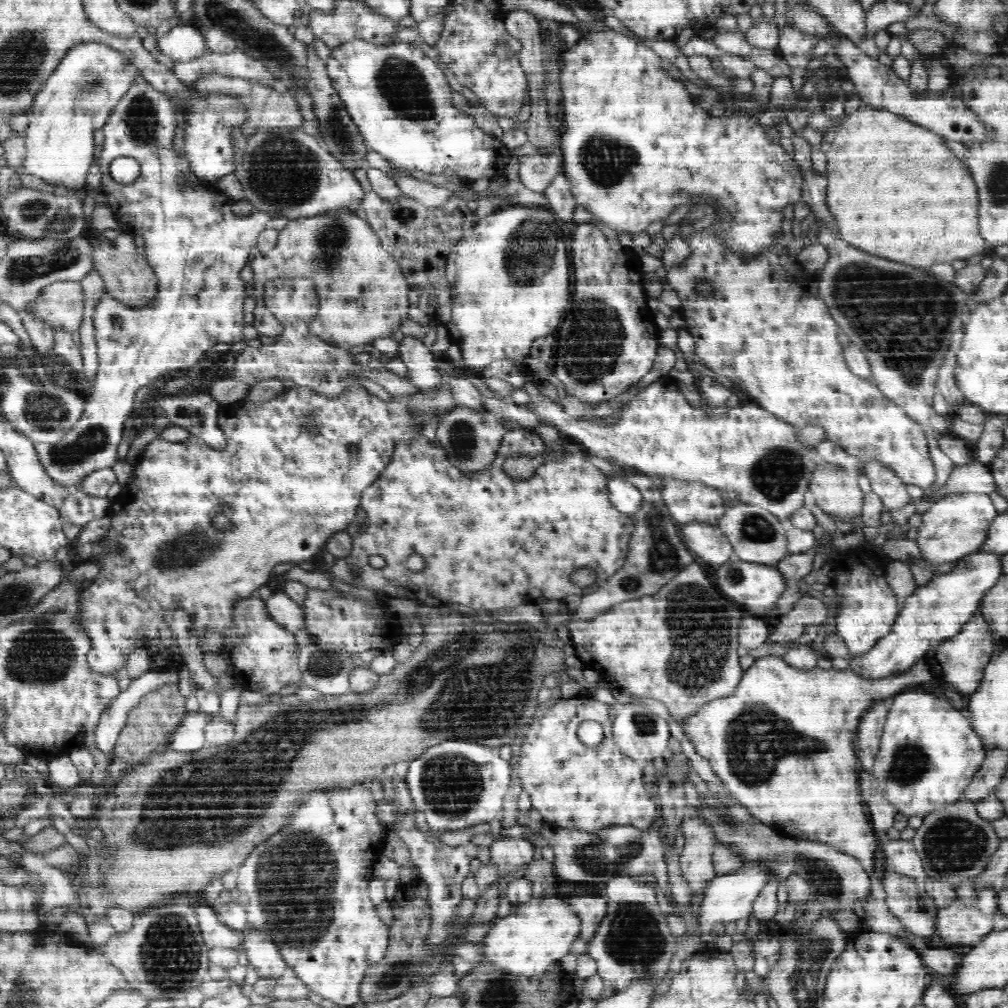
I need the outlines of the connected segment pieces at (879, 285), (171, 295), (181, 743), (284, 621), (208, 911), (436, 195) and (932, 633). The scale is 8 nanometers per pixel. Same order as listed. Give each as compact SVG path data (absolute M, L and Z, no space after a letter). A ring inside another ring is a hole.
M800 170L800 179L802 179L800 182L802 198L810 207L809 217L812 218L813 228L817 233L816 242L825 246L829 252L829 258L821 274L817 276L820 298L826 298L825 305L828 306L830 314L834 314L834 322L842 326L851 344L856 345L866 355L872 371L871 380L884 396L905 410L906 414L922 428L930 426L941 434L947 434L952 428L952 417L936 414L933 409L933 398L938 391L937 378L940 365L950 350L952 338L956 340L960 336L971 314L974 293L958 290L952 281L942 279L940 284L936 276L928 274L926 270L906 266L900 262L890 262L884 258L874 258L870 254L862 254L860 250L854 250L848 242L840 240L838 226L834 226L834 218L830 218L831 212L826 204L827 174L823 175L814 170L811 172Z
M143 79L137 81L125 95L103 126L104 144L98 148L96 154L102 178L101 198L110 208L122 212L122 216L132 216L134 212L134 218L119 218L120 224L132 224L134 228L140 228L138 232L132 232L132 236L144 236L144 239L148 236L148 242L145 242L146 259L157 278L162 278L162 282L159 280L159 286L162 284L162 298L158 298L158 304L154 302L146 308L136 309L113 299L106 292L94 308L92 320L96 328L100 368L96 376L96 386L92 388L92 396L88 396L85 404L86 410L58 442L34 443L46 474L56 484L70 489L70 492L78 486L80 477L111 467L117 461L124 420L132 412L136 392L142 386L152 384L162 372L194 367L204 356L204 352L218 342L233 344L244 341L244 288L248 290L248 286L244 286L246 283L240 278L240 270L250 261L258 236L271 225L273 219L256 208L247 216L236 216L232 210L234 199L226 193L214 194L202 190L202 186L198 190L182 190L184 182L180 178L182 174L190 172L192 163L189 162L188 155L184 158L182 152L174 152L172 142L176 136L178 118L173 99ZM120 156L130 156L140 163L141 174L135 183L119 184L112 179L109 172L110 162Z
M202 711L187 712L182 718L182 724L176 726L172 736L173 752L190 753L204 747L205 726L210 716Z
M282 592L272 594L263 604L266 604L266 612L270 613L274 622L293 635L300 630L307 630L303 607L286 594L282 594Z
M197 901L195 904L197 921L203 934L205 945L210 949L214 946L232 946L238 948L244 942L244 934L228 928L218 920L216 907L205 901Z
M406 175L394 176L394 183L401 188L403 196L420 201L424 206L442 206L450 198L450 190L432 186L430 182L420 182Z
M977 552L956 561L956 566L952 567L948 572L934 576L934 578L925 586L918 587L917 590L907 598L904 608L896 618L893 624L892 632L881 638L869 653L862 654L860 657L849 659L849 669L857 672L865 678L883 678L886 675L900 673L914 666L916 662L924 659L930 652L932 647L936 647L943 640L956 636L956 633L962 630L962 626L970 620L970 617L979 610L980 603L986 592L994 586L994 582L1003 576L1002 572L1003 560L1002 556L989 554L988 552Z

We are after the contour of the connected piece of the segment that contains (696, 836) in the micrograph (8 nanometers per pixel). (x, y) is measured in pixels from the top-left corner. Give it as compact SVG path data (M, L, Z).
M690 817L681 822L680 830L686 834L686 838L684 848L679 854L679 865L695 895L716 877L712 864L714 841L711 840L710 829L702 828L698 821Z

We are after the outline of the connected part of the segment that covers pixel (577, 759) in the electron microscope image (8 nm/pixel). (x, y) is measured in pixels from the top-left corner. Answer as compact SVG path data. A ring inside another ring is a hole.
M582 694L569 699L560 699L545 712L543 717L530 723L532 728L526 732L521 746L519 777L522 790L530 795L532 808L540 812L544 822L554 822L561 829L576 829L591 833L616 825L629 824L638 830L653 826L652 821L658 816L660 808L651 800L650 794L647 794L644 788L644 769L640 766L641 763L636 764L637 761L622 754L614 742L613 721L608 715L608 708L607 704L598 699ZM588 720L599 722L604 729L602 742L594 748L584 746L576 736L580 724Z

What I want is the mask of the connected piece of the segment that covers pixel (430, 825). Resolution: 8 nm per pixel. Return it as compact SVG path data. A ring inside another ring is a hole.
M445 740L430 746L418 758L410 762L408 772L403 778L412 795L413 809L424 828L430 833L457 831L492 822L502 813L504 797L510 788L510 763L500 757L499 747L487 747L468 740Z

